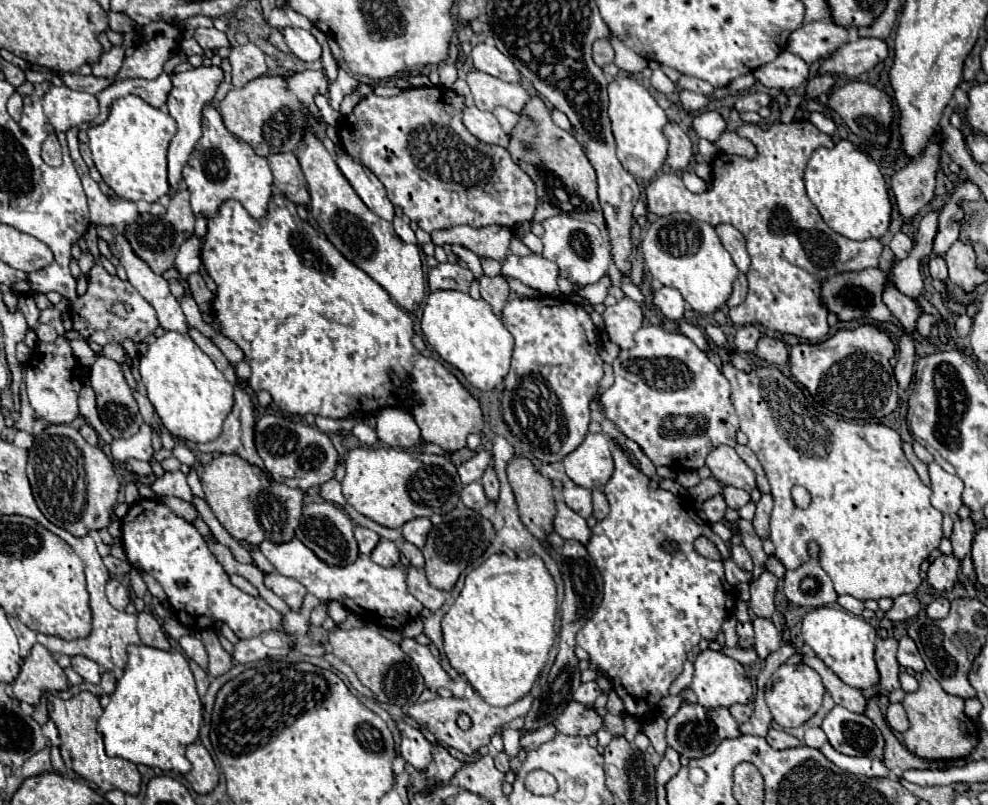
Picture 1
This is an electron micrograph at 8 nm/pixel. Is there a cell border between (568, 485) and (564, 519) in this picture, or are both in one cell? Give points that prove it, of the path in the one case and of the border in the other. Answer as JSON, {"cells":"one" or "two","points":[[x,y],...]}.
{"cells":"two","points":[[561,498],[571,509],[573,509],[573,511],[575,511],[575,513],[578,513],[579,515],[581,515],[581,517],[584,517],[586,520]]}

